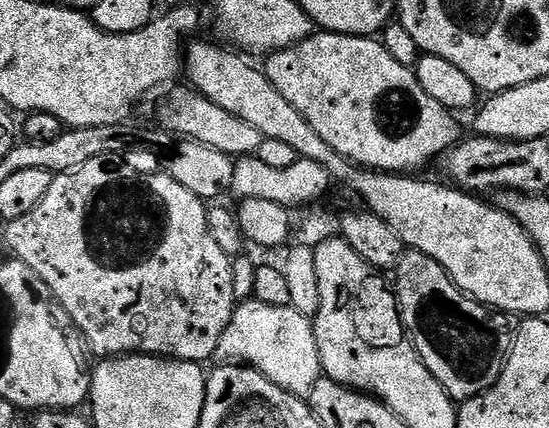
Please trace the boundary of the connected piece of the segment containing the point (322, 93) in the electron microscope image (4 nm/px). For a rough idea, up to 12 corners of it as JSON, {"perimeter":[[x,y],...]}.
{"perimeter":[[317,30],[271,86],[351,164],[413,174],[456,115],[380,39]]}

